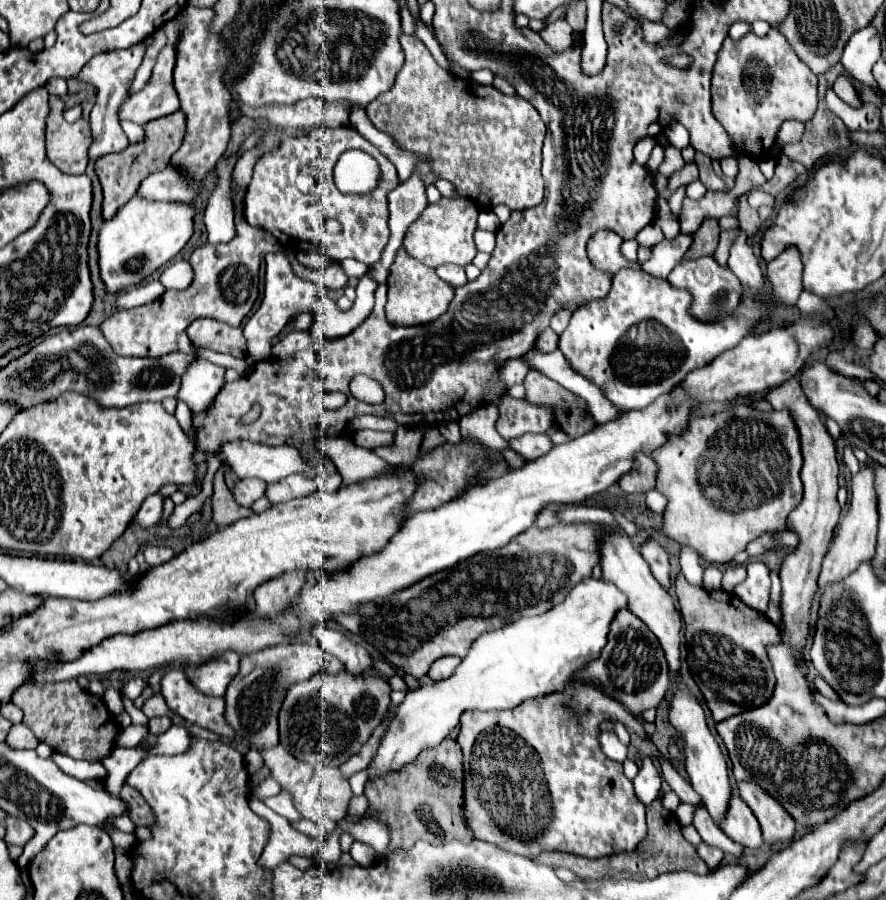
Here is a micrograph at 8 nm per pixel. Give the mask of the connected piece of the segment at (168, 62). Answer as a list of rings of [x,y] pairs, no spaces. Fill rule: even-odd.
[[[173,19],[169,23],[165,23],[161,27],[167,35],[167,45],[161,49],[159,57],[157,57],[157,63],[153,67],[153,73],[151,73],[151,79],[147,81],[147,85],[131,95],[119,109],[119,119],[129,119],[137,125],[145,125],[145,121],[151,121],[151,119],[157,119],[157,117],[163,117],[163,115],[169,115],[169,113],[175,113],[181,109],[179,105],[179,97],[177,97],[177,91],[173,87],[173,67],[175,67],[175,61],[177,61],[177,41],[181,37],[181,29],[183,29],[183,23],[179,19]]]

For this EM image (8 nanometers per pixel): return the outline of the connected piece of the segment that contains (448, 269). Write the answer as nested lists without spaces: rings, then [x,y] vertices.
[[[441,265],[441,267],[437,267],[437,275],[439,275],[445,283],[449,283],[449,285],[453,285],[453,287],[459,287],[459,285],[465,285],[465,283],[467,283],[465,269],[461,269],[459,265]]]

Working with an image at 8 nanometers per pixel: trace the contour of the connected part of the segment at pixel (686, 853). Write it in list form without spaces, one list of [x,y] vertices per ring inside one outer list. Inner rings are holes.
[[[661,793],[651,805],[647,805],[649,835],[645,837],[645,841],[641,841],[641,843],[637,845],[639,857],[643,859],[643,861],[639,859],[637,863],[643,863],[643,867],[645,867],[643,877],[645,877],[645,879],[653,879],[653,877],[657,877],[657,875],[661,875],[661,873],[683,871],[683,869],[695,871],[695,873],[707,873],[707,871],[709,871],[707,865],[699,859],[695,847],[685,841],[685,837],[681,835],[681,825],[679,825],[679,821],[677,821],[677,817],[663,807],[661,799],[663,799],[663,793]],[[655,839],[657,839],[657,841],[655,841]],[[641,853],[643,853],[643,855],[641,855]]]

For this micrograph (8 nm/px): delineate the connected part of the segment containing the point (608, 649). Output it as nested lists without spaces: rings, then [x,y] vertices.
[[[631,611],[619,613],[613,619],[609,641],[601,653],[601,657],[593,663],[589,663],[581,673],[577,673],[579,679],[599,679],[603,689],[619,703],[627,707],[629,713],[641,715],[645,709],[657,707],[669,689],[669,669],[665,661],[665,653],[657,641],[657,637],[639,621],[633,617]]]

